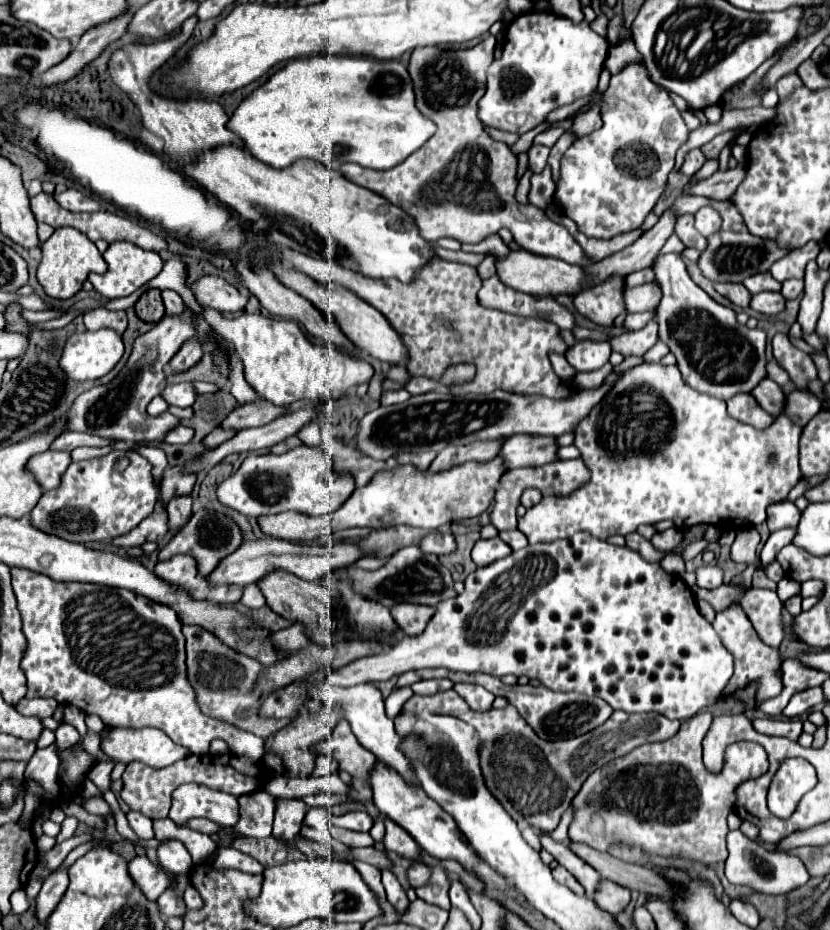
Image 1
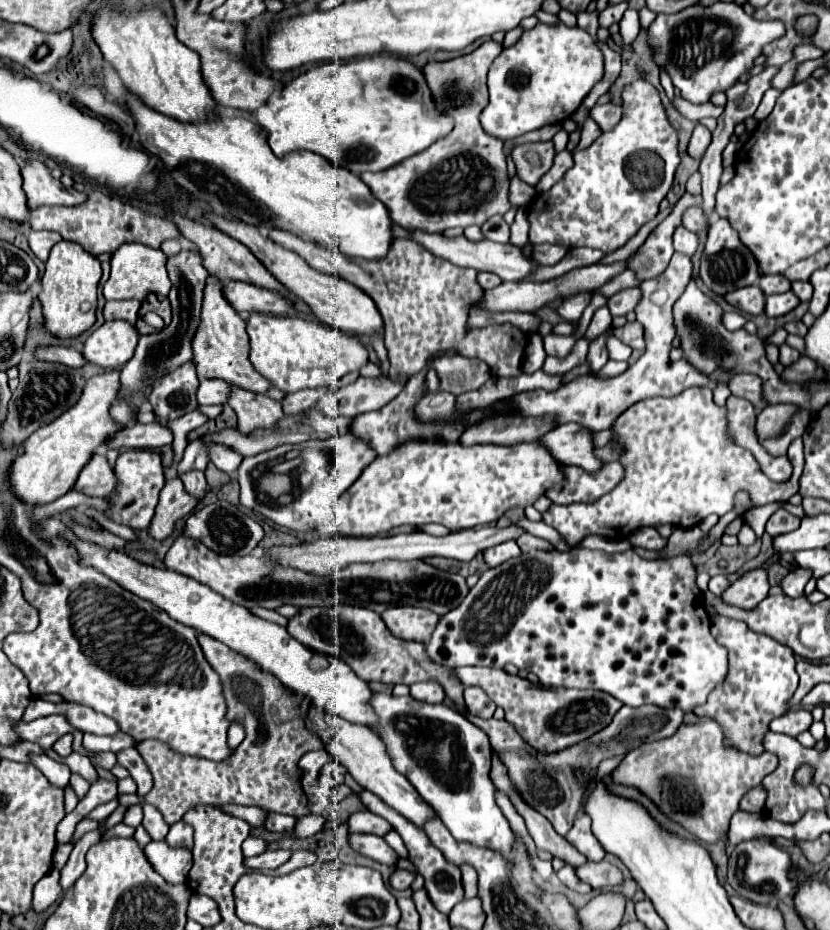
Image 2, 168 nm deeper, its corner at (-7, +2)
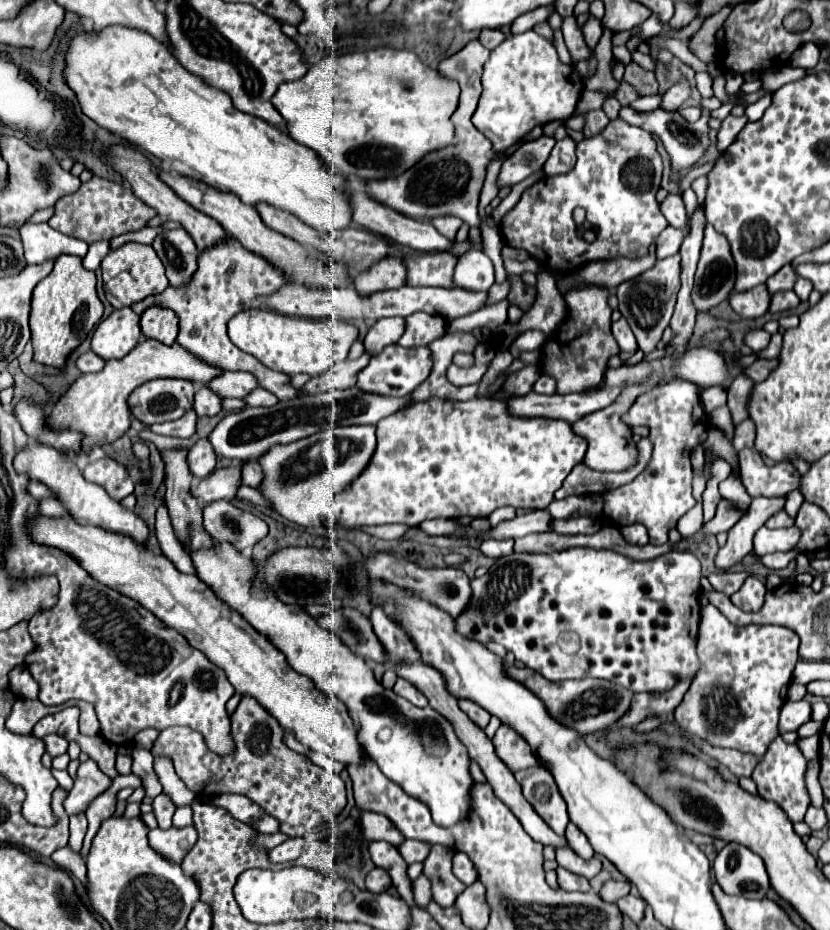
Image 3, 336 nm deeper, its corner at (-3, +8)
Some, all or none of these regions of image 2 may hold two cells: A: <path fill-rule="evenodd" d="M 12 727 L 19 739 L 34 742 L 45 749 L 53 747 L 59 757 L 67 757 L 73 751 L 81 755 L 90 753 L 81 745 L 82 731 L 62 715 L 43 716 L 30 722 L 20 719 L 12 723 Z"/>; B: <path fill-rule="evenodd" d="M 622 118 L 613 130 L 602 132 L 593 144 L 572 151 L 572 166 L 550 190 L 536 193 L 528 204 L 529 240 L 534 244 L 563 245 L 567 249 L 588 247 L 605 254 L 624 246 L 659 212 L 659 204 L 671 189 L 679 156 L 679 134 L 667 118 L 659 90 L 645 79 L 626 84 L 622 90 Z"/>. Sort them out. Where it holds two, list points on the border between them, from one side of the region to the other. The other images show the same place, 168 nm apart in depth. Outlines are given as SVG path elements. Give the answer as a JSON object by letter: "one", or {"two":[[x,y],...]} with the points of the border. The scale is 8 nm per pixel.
{"A":{"two":[[52,746],[61,735],[69,732],[73,736],[72,746],[74,750]]},"B":"one"}

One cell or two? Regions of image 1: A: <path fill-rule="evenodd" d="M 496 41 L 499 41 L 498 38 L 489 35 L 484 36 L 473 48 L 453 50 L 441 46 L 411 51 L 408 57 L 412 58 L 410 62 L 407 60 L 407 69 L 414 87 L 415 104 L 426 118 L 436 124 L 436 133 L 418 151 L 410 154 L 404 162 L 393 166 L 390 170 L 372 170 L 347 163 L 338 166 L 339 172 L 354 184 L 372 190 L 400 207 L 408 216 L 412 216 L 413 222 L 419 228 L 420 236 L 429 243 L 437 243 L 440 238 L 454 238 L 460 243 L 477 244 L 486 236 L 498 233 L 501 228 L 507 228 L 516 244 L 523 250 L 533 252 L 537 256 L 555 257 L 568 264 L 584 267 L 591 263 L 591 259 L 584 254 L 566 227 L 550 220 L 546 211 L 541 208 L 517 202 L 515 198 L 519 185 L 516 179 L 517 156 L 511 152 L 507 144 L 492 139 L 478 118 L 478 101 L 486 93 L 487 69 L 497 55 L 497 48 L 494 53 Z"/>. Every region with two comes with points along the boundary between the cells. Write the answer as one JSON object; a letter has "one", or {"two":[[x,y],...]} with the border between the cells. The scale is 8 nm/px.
{"A":"one"}

